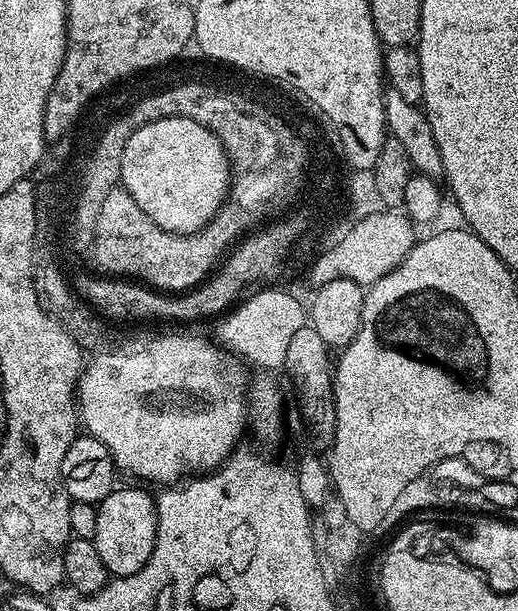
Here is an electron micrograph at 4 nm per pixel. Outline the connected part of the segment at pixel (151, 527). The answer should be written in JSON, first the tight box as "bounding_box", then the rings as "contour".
{"bounding_box":[94,487,157,578],"contour":[[[116,487],[105,500],[98,502],[96,517],[94,543],[97,555],[101,555],[101,563],[105,563],[108,574],[112,578],[117,578],[128,577],[141,571],[149,555],[153,555],[153,543],[157,535],[155,497],[143,489]]]}

